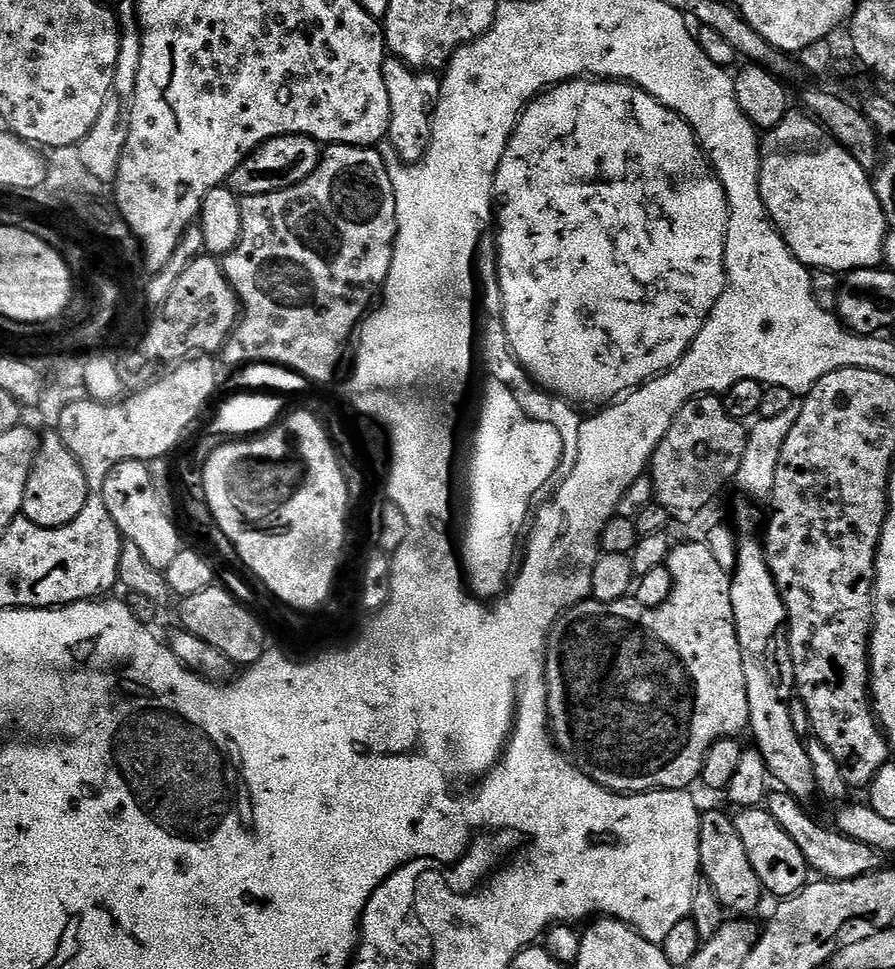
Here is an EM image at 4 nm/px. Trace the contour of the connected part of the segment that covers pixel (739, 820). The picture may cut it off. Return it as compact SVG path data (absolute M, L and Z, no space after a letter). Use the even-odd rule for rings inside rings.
M767 807L741 808L735 813L738 838L742 838L742 846L746 846L746 858L750 858L750 866L754 866L754 874L758 874L760 885L770 897L787 898L798 894L809 883L810 869L806 858L802 858L802 850L798 850L794 838L774 822Z

